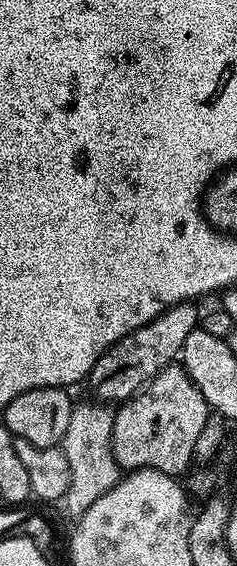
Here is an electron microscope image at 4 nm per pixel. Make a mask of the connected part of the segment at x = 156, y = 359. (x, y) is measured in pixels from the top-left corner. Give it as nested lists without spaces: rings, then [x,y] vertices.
[[[192,303],[171,305],[150,323],[138,327],[121,341],[112,344],[88,372],[86,386],[96,396],[93,398],[100,403],[123,403],[140,392],[149,381],[153,381],[167,365],[173,364],[186,343],[186,335],[198,327],[196,307]]]

